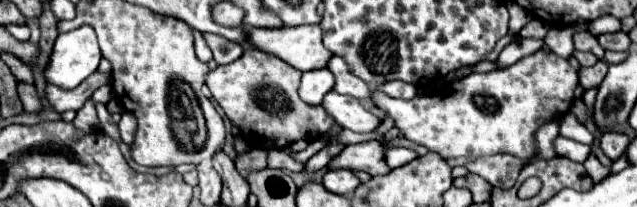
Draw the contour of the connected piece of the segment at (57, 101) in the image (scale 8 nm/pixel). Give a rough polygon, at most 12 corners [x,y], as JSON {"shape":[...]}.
{"shape":[[95,72],[73,90],[47,86],[57,112],[79,110],[91,94],[111,84],[111,72]]}

